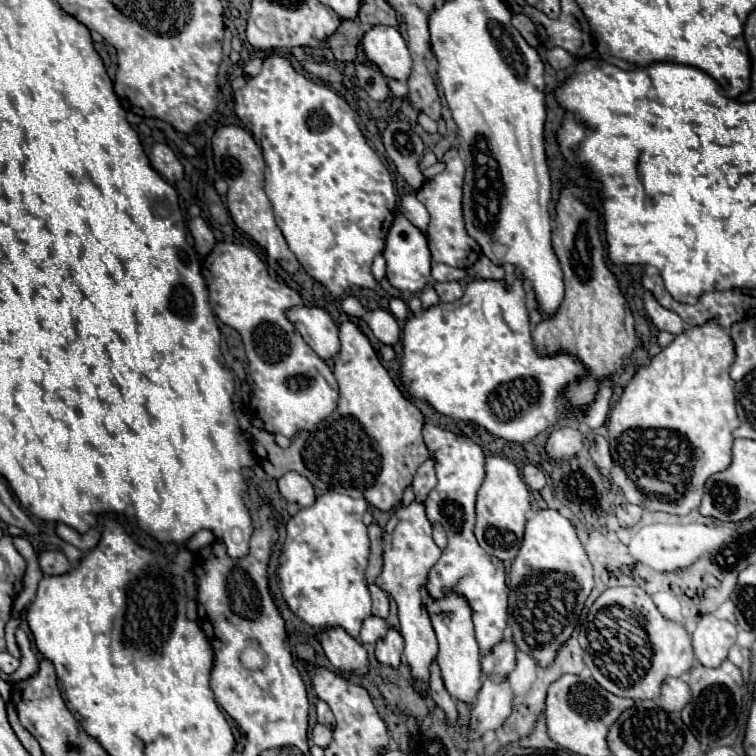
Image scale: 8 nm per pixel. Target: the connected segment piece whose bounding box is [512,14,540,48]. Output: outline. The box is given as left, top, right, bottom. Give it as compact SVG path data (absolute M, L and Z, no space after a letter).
M514 14L514 16L512 16L512 24L514 24L514 28L524 36L524 40L526 40L532 48L538 48L538 46L540 46L538 38L536 38L536 28L534 28L534 24L530 22L528 16L524 16L524 14Z

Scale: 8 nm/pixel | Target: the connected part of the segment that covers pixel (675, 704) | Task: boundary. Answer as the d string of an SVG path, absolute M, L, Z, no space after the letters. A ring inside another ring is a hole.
M666 678L662 684L662 694L660 694L660 706L668 712L680 712L688 702L692 694L684 678Z

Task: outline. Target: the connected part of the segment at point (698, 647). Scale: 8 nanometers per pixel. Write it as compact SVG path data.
M706 614L700 618L694 634L692 648L700 664L704 666L720 666L728 656L730 646L736 640L736 626L728 620L720 620L714 614Z

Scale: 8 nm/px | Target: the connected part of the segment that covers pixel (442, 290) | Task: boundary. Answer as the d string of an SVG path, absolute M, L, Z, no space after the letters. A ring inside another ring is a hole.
M436 282L434 288L436 288L442 302L454 302L456 298L460 298L464 294L460 282L442 282L442 284Z

